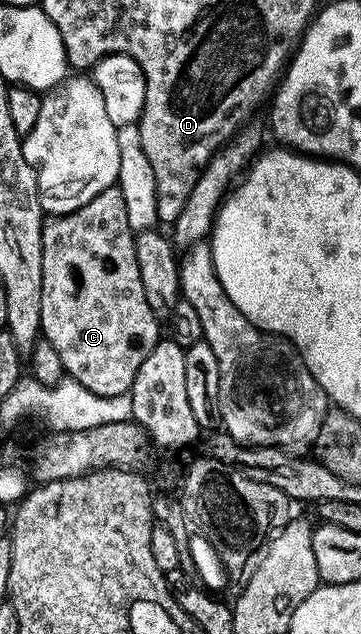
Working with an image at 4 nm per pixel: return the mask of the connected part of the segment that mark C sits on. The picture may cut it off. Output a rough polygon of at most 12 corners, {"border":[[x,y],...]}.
{"border":[[117,186],[42,225],[41,335],[92,394],[158,345]]}

